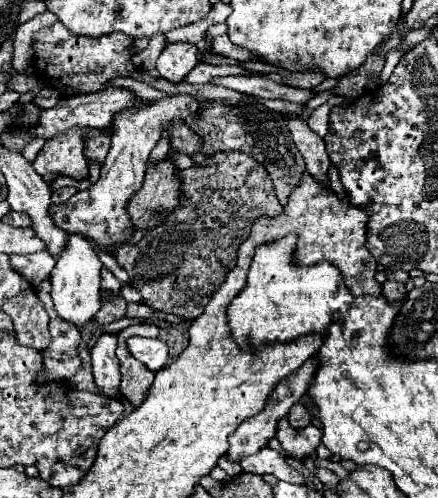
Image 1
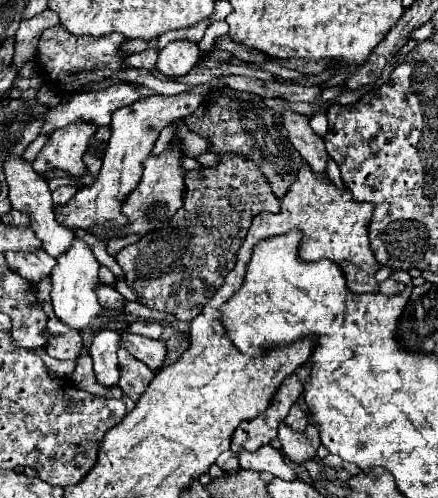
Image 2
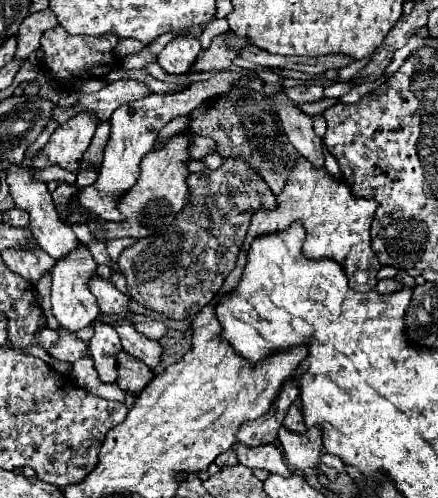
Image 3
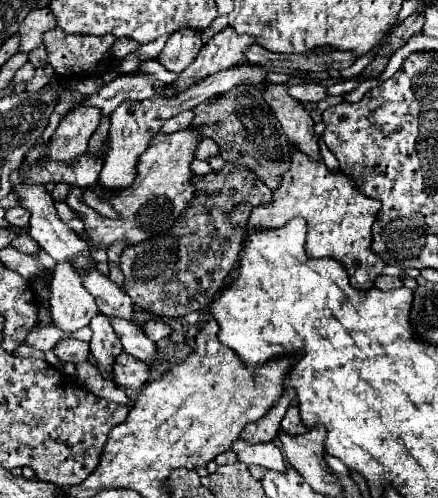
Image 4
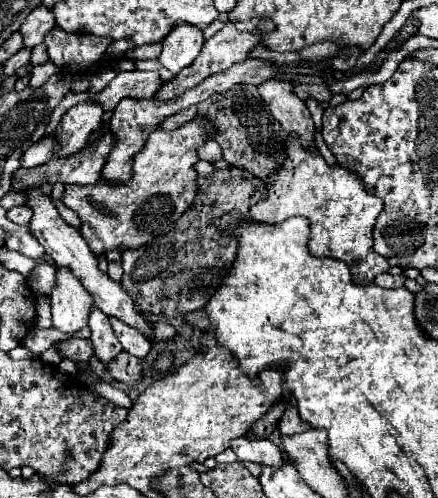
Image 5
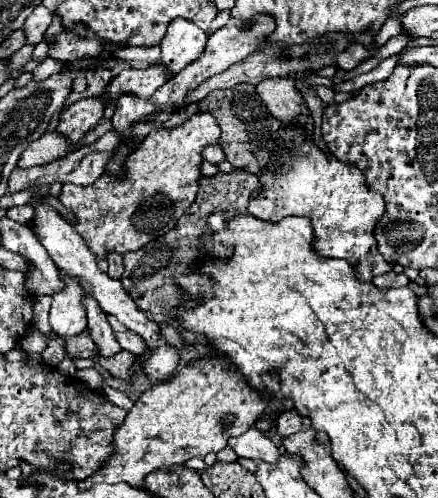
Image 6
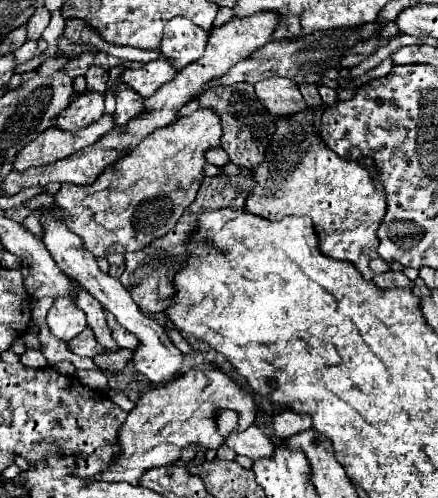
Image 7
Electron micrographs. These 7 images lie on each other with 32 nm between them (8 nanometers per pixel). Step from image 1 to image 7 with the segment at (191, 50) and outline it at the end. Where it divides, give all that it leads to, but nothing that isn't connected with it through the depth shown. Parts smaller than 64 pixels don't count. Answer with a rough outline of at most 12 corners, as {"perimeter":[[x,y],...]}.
{"perimeter":[[166,24],[160,52],[176,70],[204,54],[208,32]]}

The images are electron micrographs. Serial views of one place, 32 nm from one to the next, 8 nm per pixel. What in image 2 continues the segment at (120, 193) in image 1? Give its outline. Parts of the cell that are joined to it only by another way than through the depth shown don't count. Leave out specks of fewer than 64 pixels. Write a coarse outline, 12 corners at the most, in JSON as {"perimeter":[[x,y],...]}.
{"perimeter":[[208,88],[116,110],[92,186],[54,206],[58,224],[102,242],[124,228],[122,204],[164,126],[190,116]]}

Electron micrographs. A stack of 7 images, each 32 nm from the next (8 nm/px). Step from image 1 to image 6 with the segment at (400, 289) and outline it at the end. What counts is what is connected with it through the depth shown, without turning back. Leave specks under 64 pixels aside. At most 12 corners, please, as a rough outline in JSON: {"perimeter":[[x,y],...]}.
{"perimeter":[[380,274],[372,280],[378,288],[406,286],[406,274]]}

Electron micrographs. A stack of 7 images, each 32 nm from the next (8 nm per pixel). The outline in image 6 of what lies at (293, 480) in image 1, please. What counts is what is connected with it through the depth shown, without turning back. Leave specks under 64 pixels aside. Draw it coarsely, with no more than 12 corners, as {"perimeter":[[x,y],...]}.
{"perimeter":[[250,428],[228,446],[238,458],[276,464],[280,450]]}

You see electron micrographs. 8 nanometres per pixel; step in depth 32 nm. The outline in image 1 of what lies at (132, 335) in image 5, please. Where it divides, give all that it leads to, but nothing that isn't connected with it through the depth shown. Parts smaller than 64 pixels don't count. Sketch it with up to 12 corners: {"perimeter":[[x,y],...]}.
{"perimeter":[[128,338],[130,354],[150,372],[168,362],[162,340]]}

